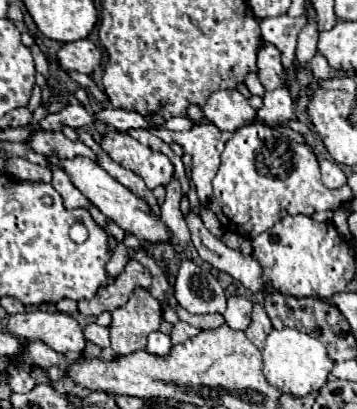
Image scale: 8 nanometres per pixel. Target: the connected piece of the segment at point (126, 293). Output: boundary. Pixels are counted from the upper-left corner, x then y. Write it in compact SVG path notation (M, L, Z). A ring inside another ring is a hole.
M128 262L124 272L108 286L102 286L92 300L80 300L78 310L86 316L98 316L102 312L114 312L116 308L124 306L136 288L150 290L152 288L152 274L138 262Z

